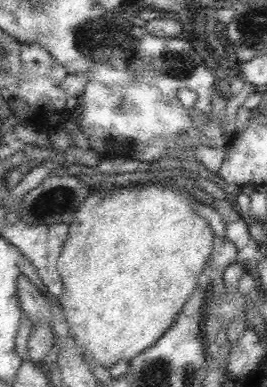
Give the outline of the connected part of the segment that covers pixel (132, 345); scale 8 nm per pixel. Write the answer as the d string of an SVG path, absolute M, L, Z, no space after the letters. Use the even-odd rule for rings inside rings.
M151 182L127 184L121 191L93 190L81 201L57 262L63 284L58 299L70 335L88 363L108 370L119 360L130 362L174 324L198 285L215 239L209 222L193 210L193 201L183 189Z

